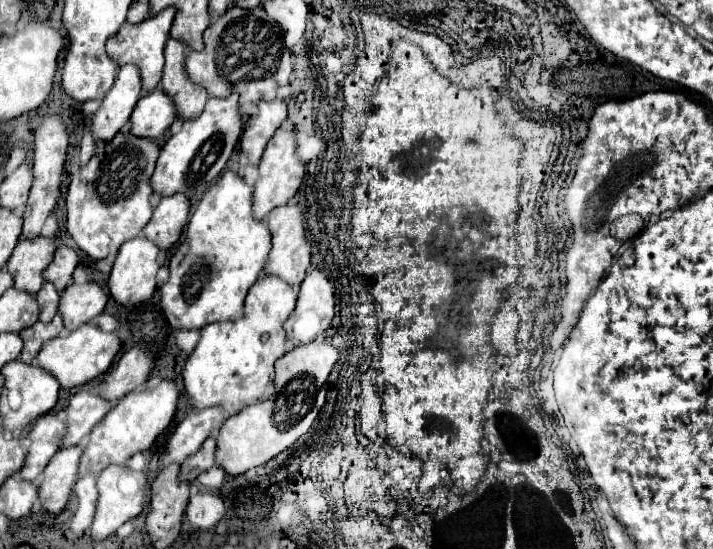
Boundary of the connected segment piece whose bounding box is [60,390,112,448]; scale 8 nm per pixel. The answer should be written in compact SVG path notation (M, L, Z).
M82 390L74 394L66 408L68 436L64 436L64 444L60 444L60 448L70 448L84 442L90 430L108 414L110 408L112 404L94 392Z

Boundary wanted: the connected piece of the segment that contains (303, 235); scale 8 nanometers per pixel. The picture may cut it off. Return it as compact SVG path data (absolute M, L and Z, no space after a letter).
M298 204L274 208L268 214L268 228L270 228L270 234L272 234L272 250L268 254L264 274L280 276L284 282L298 286L304 280L304 276L306 276L311 265L311 242L307 238L309 233L305 227L302 210L298 208Z

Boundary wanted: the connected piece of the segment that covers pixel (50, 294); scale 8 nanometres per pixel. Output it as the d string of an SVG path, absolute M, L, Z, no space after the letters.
M44 282L36 294L42 322L50 322L54 318L54 314L58 312L58 300L60 300L60 294L54 290L54 286L50 282Z

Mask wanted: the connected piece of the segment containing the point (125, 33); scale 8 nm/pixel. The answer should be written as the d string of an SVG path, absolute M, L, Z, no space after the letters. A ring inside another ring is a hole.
M166 8L158 16L152 16L136 26L124 24L120 28L120 32L116 32L106 44L108 56L112 56L112 60L116 60L118 66L138 64L140 78L142 78L142 96L146 96L148 92L154 92L160 84L160 76L162 76L162 68L164 68L164 44L166 44L168 34L170 34L174 12L176 12L174 8Z

